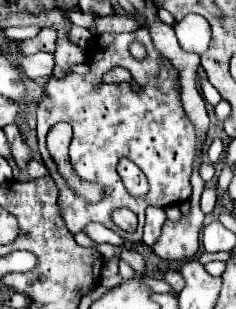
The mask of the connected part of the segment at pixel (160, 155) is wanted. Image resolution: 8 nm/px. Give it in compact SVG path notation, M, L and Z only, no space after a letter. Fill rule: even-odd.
M141 26L137 32L133 34L111 34L111 44L107 46L99 46L97 40L93 38L89 42L89 48L87 48L87 66L89 66L89 72L79 76L79 74L69 74L65 78L55 78L51 76L47 86L45 86L45 92L43 92L43 98L39 102L39 108L37 108L37 138L39 138L39 152L43 156L43 162L45 166L49 168L49 174L51 178L55 180L57 188L59 188L59 210L61 210L61 216L65 220L65 226L69 228L71 234L77 234L81 232L89 222L99 222L111 230L117 230L117 226L111 222L111 212L117 210L117 208L129 208L133 210L137 216L139 216L139 226L133 234L129 234L131 242L141 242L141 236L143 236L143 214L145 214L145 208L147 206L161 206L161 208L167 208L167 206L173 206L173 204L181 204L185 200L189 200L191 196L191 172L193 172L193 162L201 156L203 152L203 146L195 134L195 124L189 120L189 116L185 114L183 110L183 104L181 104L181 92L179 92L179 72L173 68L173 64L153 46L153 40L151 40L151 34L149 34L149 26ZM133 40L139 40L145 44L147 48L147 58L145 60L135 60L131 54L129 54L129 44ZM113 66L123 66L131 72L133 76L133 82L137 82L141 86L141 92L135 92L131 88L131 84L103 84L101 76L113 68ZM57 122L67 122L73 126L73 140L71 140L71 146L69 146L69 158L71 158L71 164L75 168L75 172L79 174L79 178L87 180L87 182L97 182L105 188L105 198L97 204L89 204L89 202L79 202L77 196L73 196L73 192L67 188L67 184L63 182L63 178L57 174L57 168L53 164L53 158L51 154L47 152L47 146L45 146L45 136L49 132L49 128ZM121 156L127 156L129 160L133 160L141 170L143 174L147 176L149 180L149 198L133 198L127 194L123 182L121 182L121 176L117 174L115 166L119 162Z

